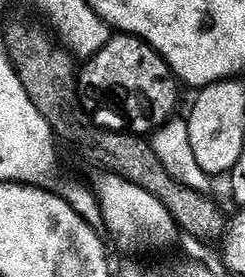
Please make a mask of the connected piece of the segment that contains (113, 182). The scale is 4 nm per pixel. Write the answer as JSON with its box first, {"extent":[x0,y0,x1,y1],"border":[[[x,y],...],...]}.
{"extent":[93,175,177,253],"border":[[[103,175],[93,185],[93,192],[99,199],[108,234],[119,240],[121,248],[128,249],[131,253],[143,253],[146,249],[163,249],[174,243],[175,233],[177,234],[175,218],[167,206],[149,191],[137,187],[132,181],[114,175]]]}

